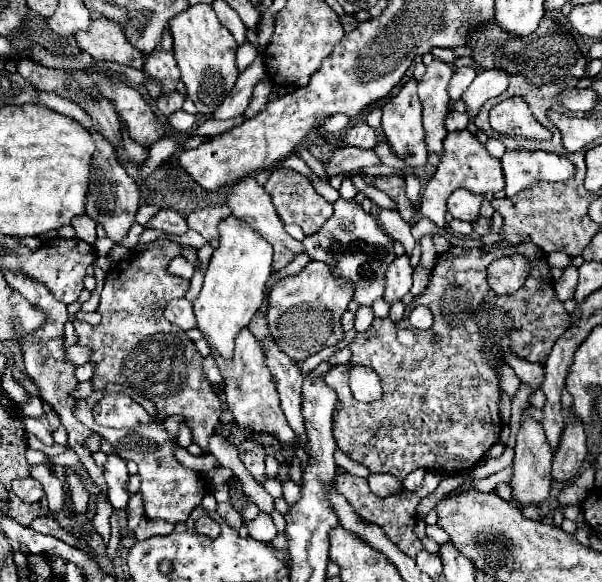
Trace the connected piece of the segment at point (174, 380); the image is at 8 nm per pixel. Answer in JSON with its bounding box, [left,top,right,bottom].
[75,239,221,453]

